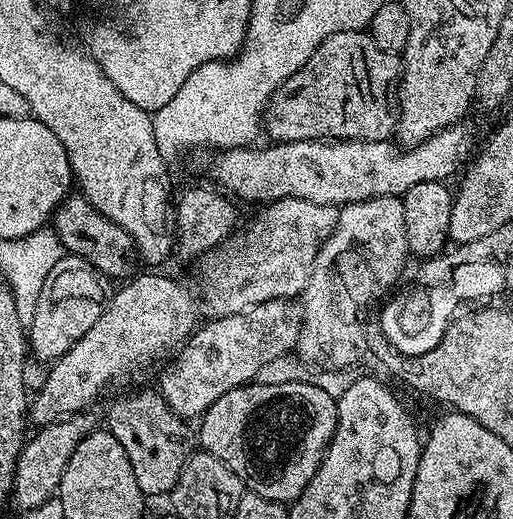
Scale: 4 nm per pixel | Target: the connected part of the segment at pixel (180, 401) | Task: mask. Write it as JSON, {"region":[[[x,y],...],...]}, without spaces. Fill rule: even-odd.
{"region":[[[284,300],[260,302],[256,306],[248,306],[248,310],[240,310],[240,314],[207,319],[207,324],[205,321],[195,328],[189,340],[181,345],[177,353],[178,360],[172,361],[162,376],[160,391],[164,402],[168,402],[170,409],[180,417],[198,418],[203,412],[207,412],[212,402],[216,402],[216,398],[228,394],[228,390],[251,383],[260,370],[260,366],[267,365],[272,359],[289,353],[297,345],[300,316],[295,305],[294,308],[292,305],[293,303]]]}

